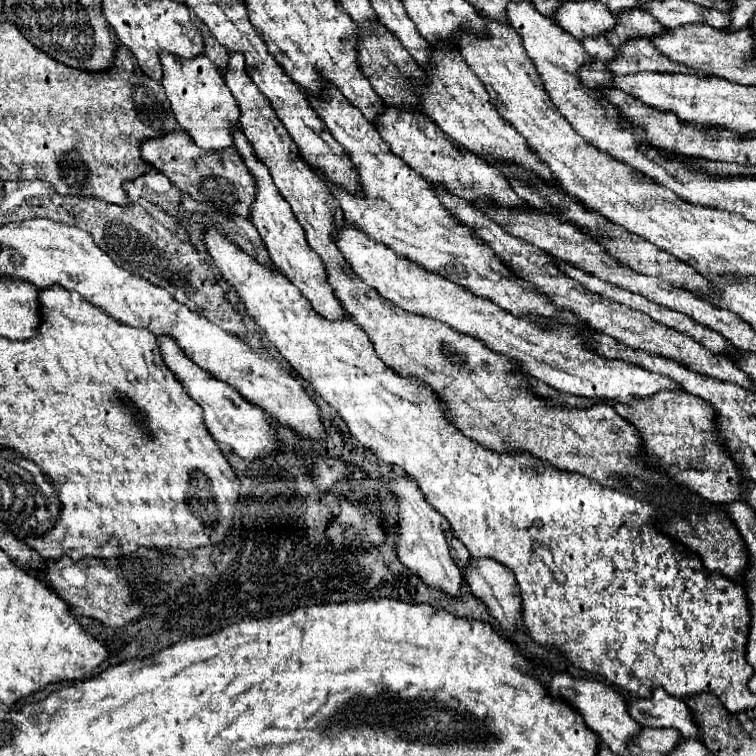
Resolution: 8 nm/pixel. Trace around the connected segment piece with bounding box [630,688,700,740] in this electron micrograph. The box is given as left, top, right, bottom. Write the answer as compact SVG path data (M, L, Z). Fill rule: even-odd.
M654 690L652 698L640 698L630 702L630 714L636 722L650 728L676 728L684 738L700 740L700 728L688 708L688 704L666 690Z

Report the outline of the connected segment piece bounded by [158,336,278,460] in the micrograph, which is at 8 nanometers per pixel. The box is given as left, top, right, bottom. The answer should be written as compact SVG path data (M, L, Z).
M160 336L158 346L160 346L166 366L172 370L172 374L176 374L176 378L188 390L188 396L204 410L204 424L218 444L232 448L244 460L258 460L258 458L268 456L278 450L276 432L264 420L264 416L266 416L264 410L250 404L230 384L218 380L216 376L208 374L206 370L200 370L198 364L192 364L192 360L184 354L184 350L176 344L176 340L172 340L172 336Z

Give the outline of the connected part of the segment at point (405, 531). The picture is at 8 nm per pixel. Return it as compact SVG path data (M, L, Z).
M392 478L388 482L394 486L394 492L400 496L400 532L398 532L398 542L396 542L400 562L408 570L412 570L416 576L420 576L426 584L456 596L462 584L462 574L450 556L450 548L442 530L444 516L428 504L428 500L424 498L422 490L418 488L414 480Z

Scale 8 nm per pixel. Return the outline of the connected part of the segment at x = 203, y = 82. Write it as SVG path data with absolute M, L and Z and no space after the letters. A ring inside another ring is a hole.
M162 52L160 62L164 70L162 86L180 128L186 130L192 140L204 150L222 150L232 146L230 126L238 122L240 110L236 108L236 100L232 100L232 94L228 92L228 86L220 76L218 66L204 54L194 58L180 58L176 54Z

